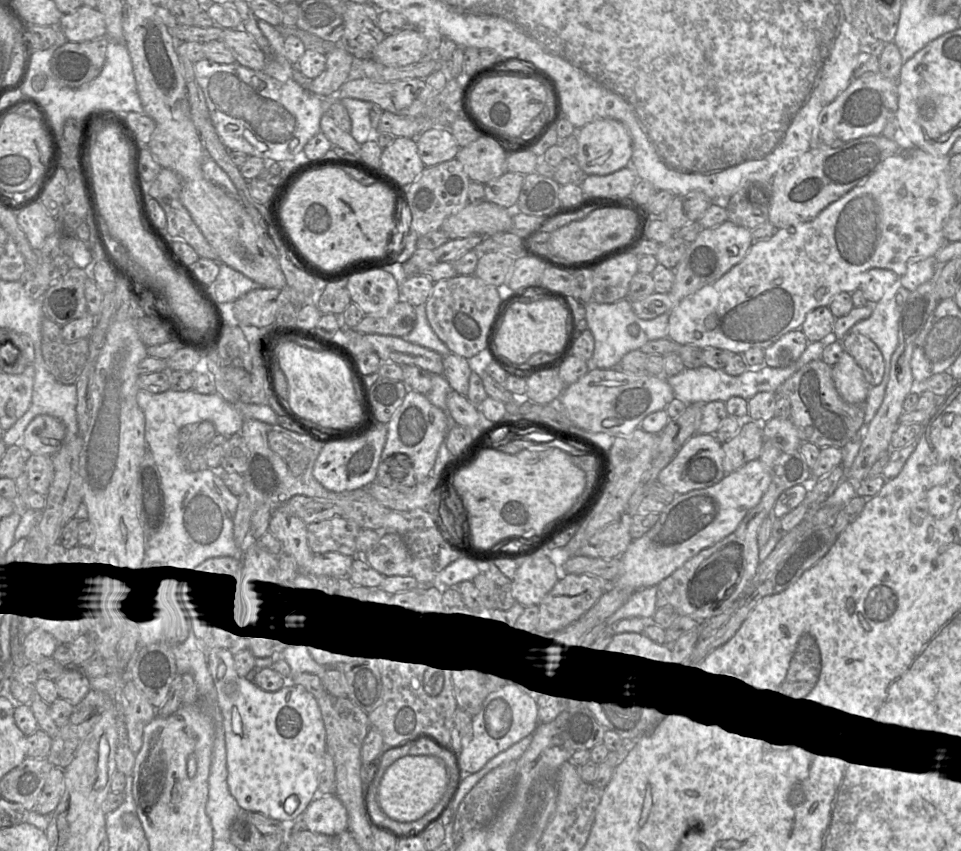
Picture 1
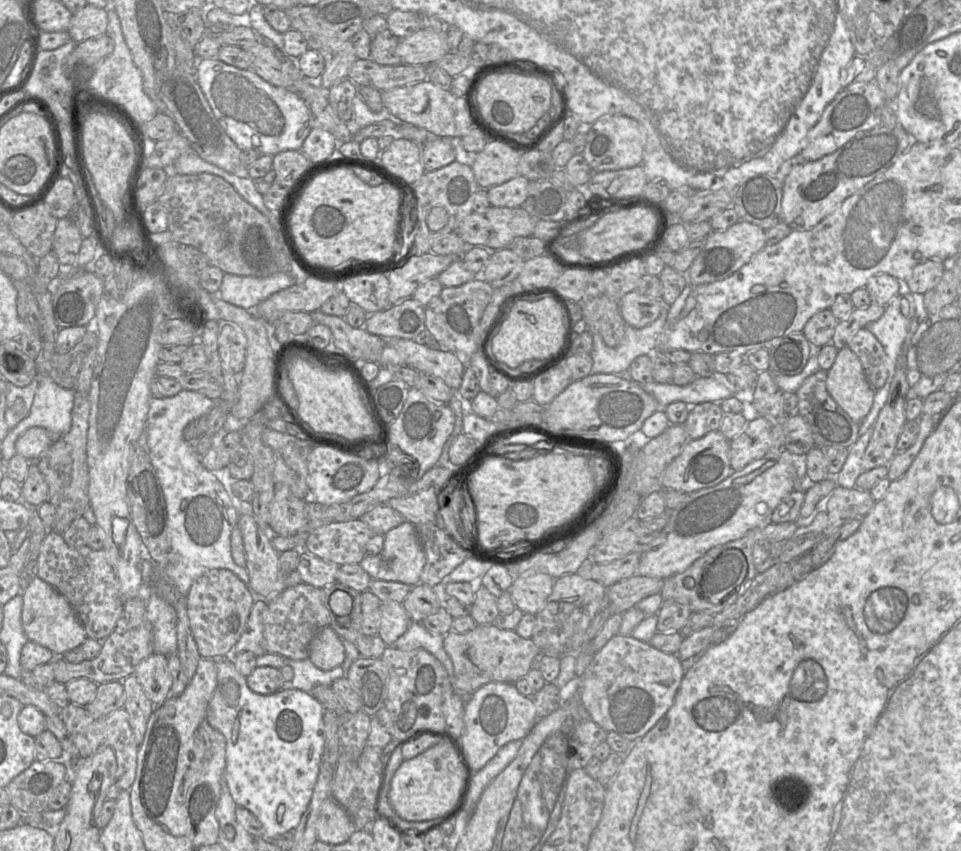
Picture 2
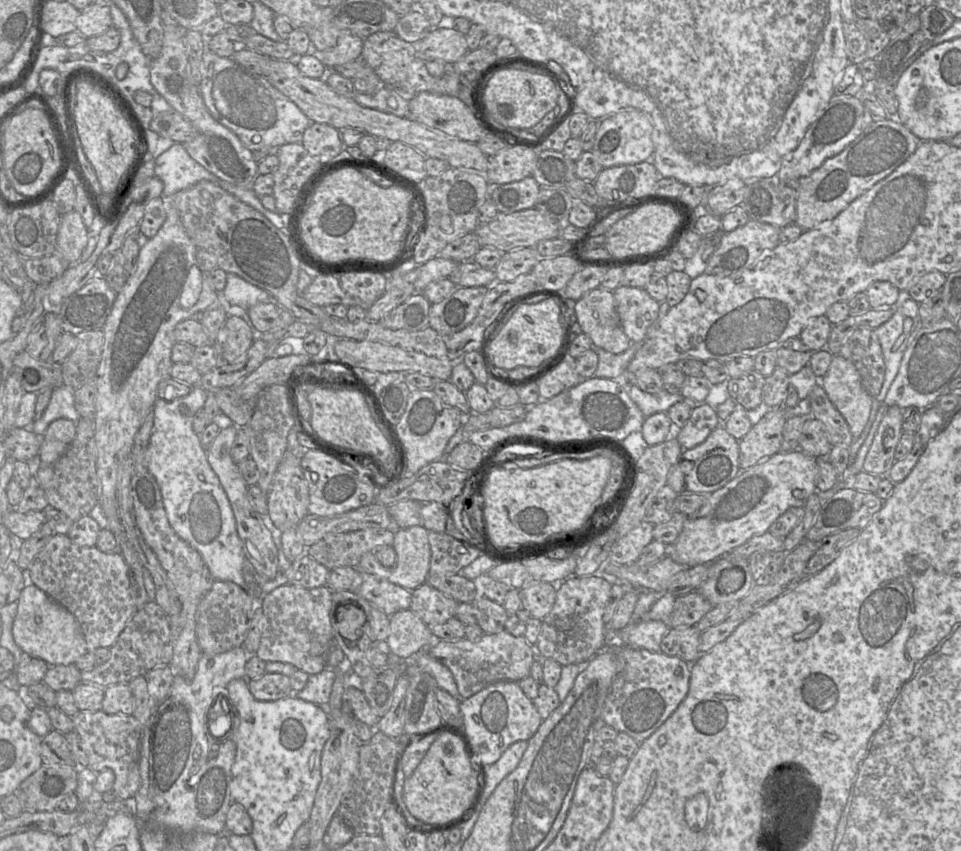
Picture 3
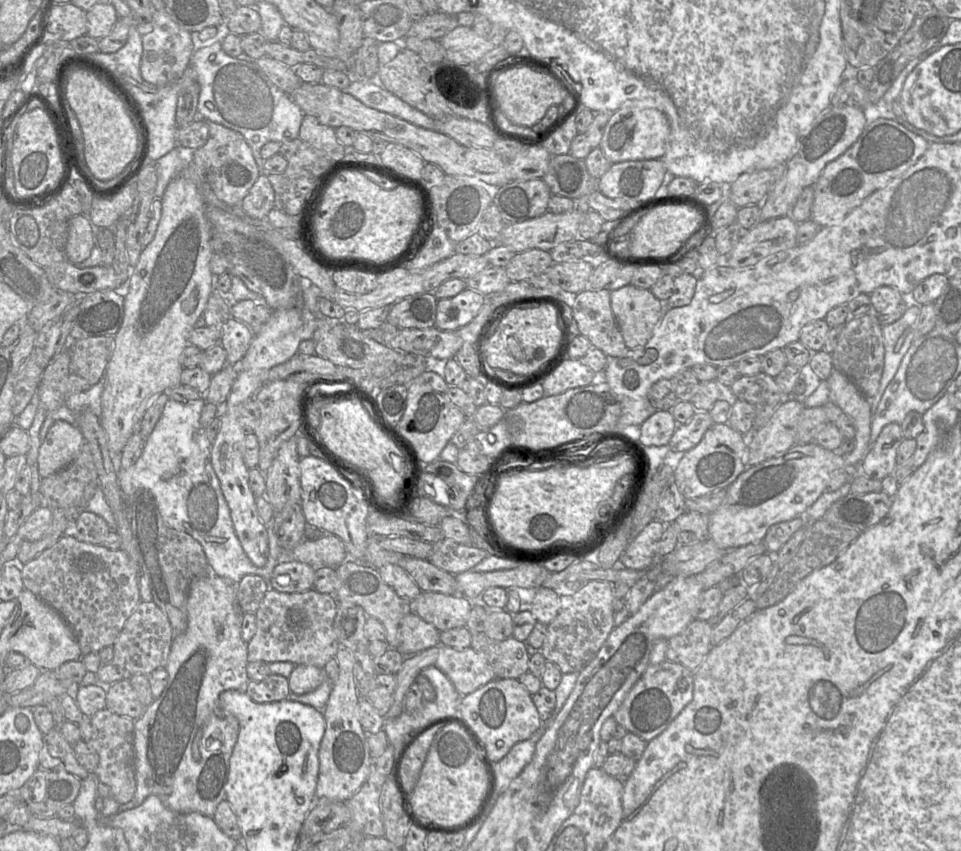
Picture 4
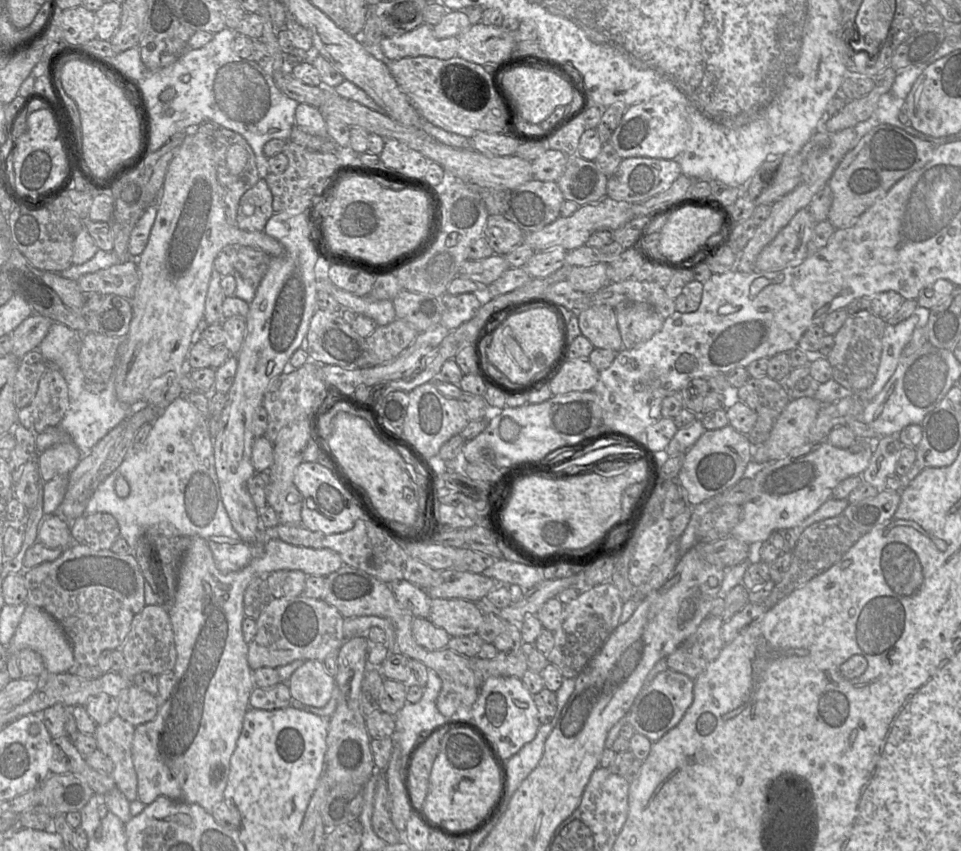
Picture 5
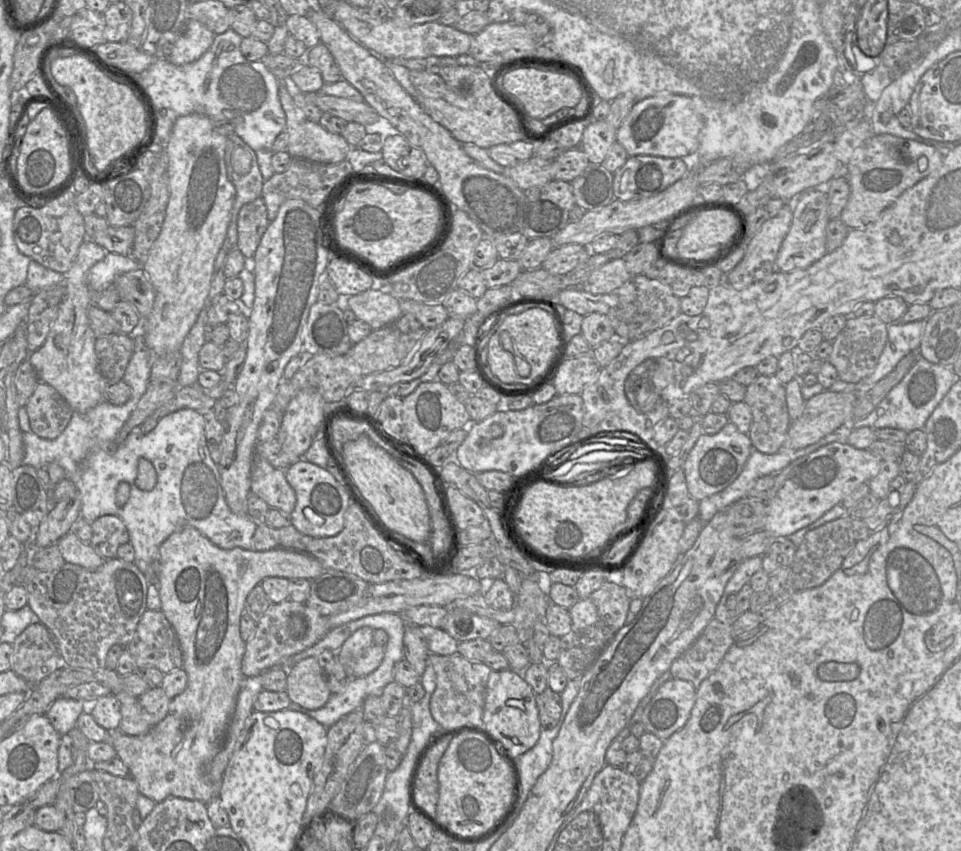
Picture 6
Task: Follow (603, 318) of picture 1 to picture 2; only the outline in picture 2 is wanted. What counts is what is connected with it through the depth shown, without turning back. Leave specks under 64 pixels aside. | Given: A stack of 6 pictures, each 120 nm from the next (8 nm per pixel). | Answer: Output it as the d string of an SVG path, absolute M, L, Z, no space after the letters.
M662 300L662 310L658 318L643 328L625 325L625 335L616 347L607 346L594 328L588 328L593 338L590 355L593 360L592 374L616 374L628 370L635 358L652 354L661 334L670 305Z

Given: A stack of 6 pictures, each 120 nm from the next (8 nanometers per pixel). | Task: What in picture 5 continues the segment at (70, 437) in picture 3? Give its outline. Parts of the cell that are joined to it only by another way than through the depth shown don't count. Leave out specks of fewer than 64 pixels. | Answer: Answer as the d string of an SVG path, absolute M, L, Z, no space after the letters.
M73 442L51 446L38 457L38 469L42 480L47 482L60 475L69 475L82 456Z

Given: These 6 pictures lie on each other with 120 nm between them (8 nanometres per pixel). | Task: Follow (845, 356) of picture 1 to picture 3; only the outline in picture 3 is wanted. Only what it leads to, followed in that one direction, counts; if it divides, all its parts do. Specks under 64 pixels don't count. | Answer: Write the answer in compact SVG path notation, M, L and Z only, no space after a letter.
M834 355L820 384L847 422L853 440L858 438L869 419L873 397L863 387L854 364Z

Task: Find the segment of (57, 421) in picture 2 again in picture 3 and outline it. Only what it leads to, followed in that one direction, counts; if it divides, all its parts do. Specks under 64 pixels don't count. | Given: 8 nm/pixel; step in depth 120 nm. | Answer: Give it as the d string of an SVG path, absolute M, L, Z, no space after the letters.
M64 385L54 388L41 418L23 428L42 436L54 420L65 418L77 424L80 415L74 406L74 390Z

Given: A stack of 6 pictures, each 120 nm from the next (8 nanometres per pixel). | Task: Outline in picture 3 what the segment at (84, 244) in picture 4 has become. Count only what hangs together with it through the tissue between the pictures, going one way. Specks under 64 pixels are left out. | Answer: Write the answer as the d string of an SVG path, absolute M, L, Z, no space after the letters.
M73 210L61 216L56 239L56 253L71 264L79 259L88 243L88 228L81 215Z

